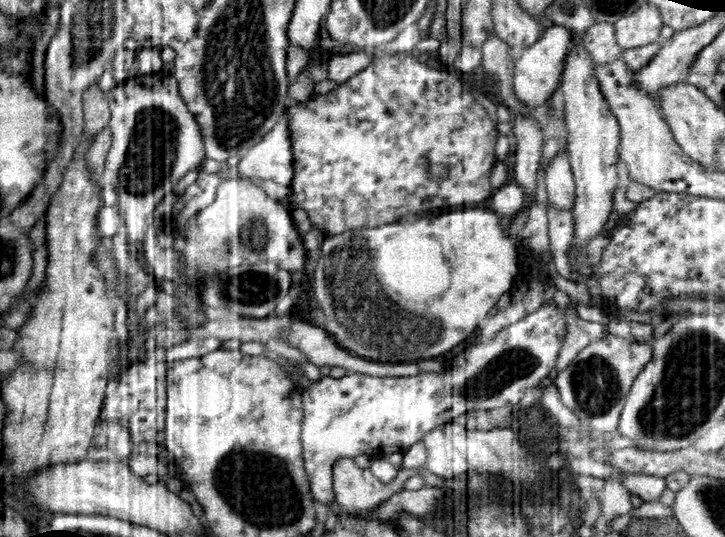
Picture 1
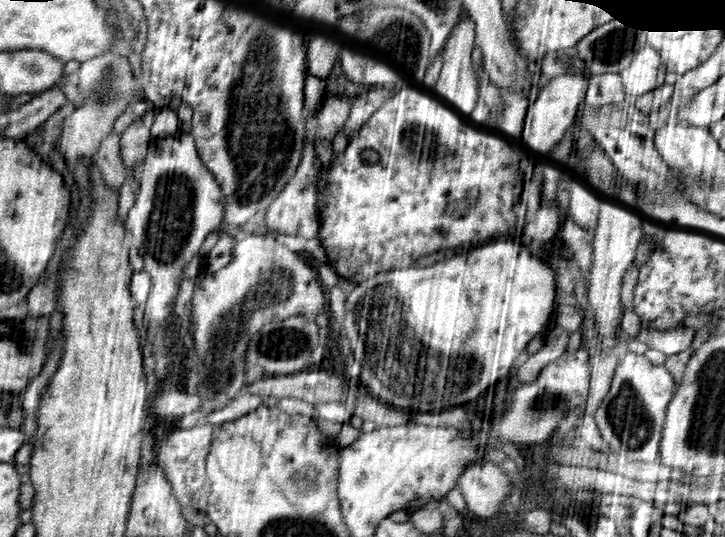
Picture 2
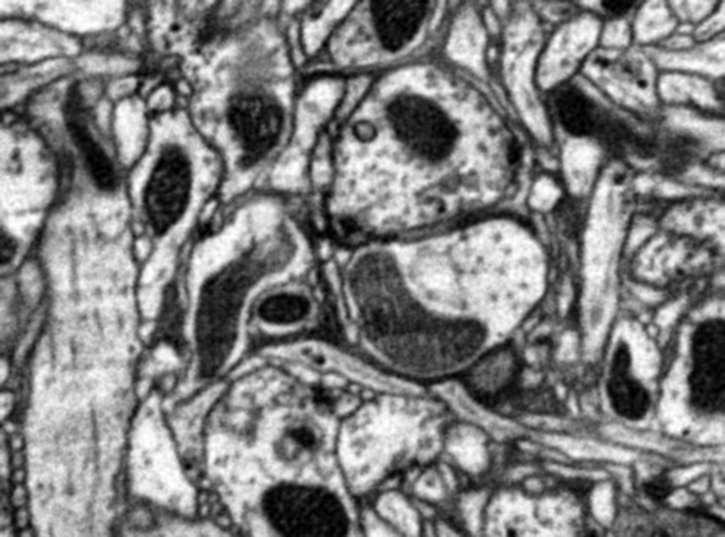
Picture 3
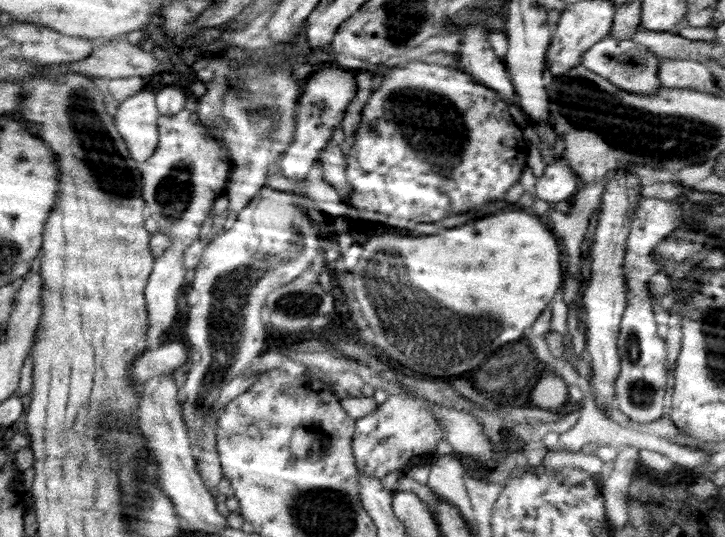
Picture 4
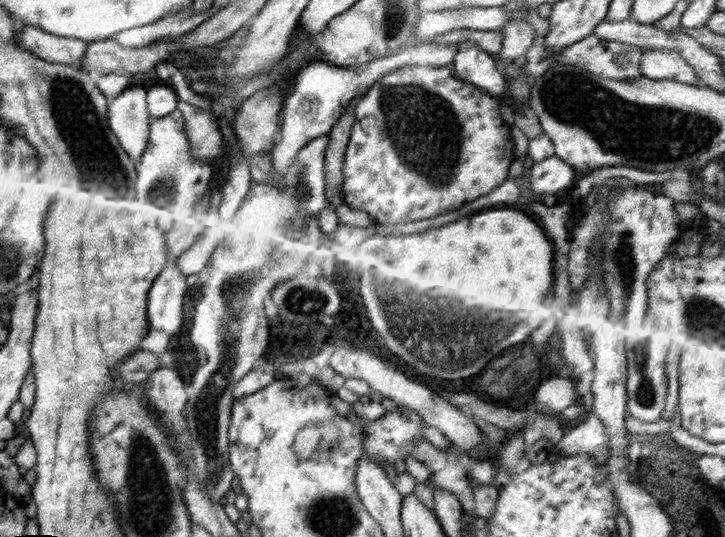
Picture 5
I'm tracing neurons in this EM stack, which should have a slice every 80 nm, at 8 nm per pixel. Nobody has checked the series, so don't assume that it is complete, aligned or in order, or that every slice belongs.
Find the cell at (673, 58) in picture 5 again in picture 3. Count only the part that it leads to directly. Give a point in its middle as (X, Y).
(673, 88)

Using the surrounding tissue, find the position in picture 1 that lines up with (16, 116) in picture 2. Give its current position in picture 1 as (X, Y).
(0, 42)

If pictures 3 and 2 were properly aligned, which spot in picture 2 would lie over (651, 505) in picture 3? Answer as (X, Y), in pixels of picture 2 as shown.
(653, 536)

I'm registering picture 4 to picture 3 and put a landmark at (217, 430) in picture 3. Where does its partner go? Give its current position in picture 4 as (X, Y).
(231, 430)

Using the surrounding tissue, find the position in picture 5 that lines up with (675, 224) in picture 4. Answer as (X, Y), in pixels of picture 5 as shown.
(667, 222)

